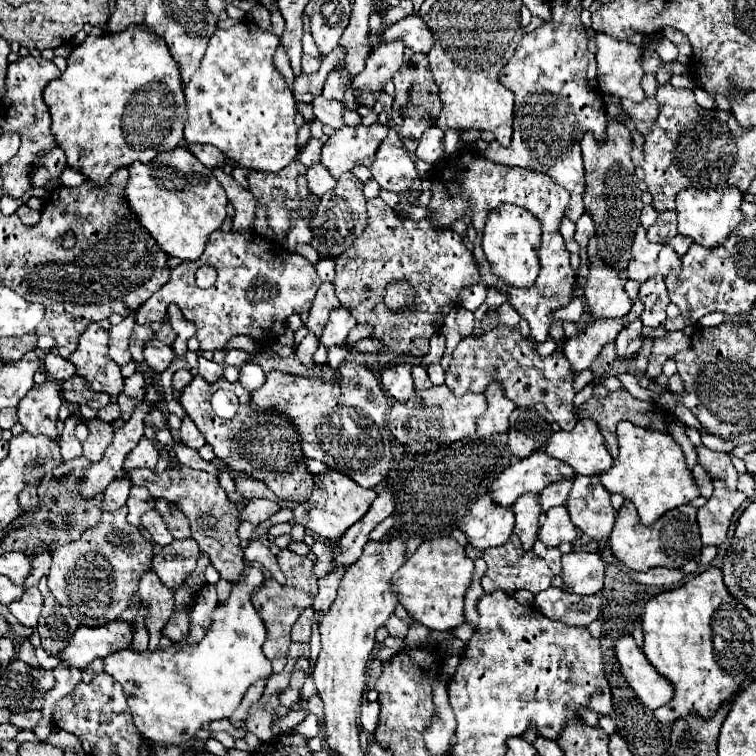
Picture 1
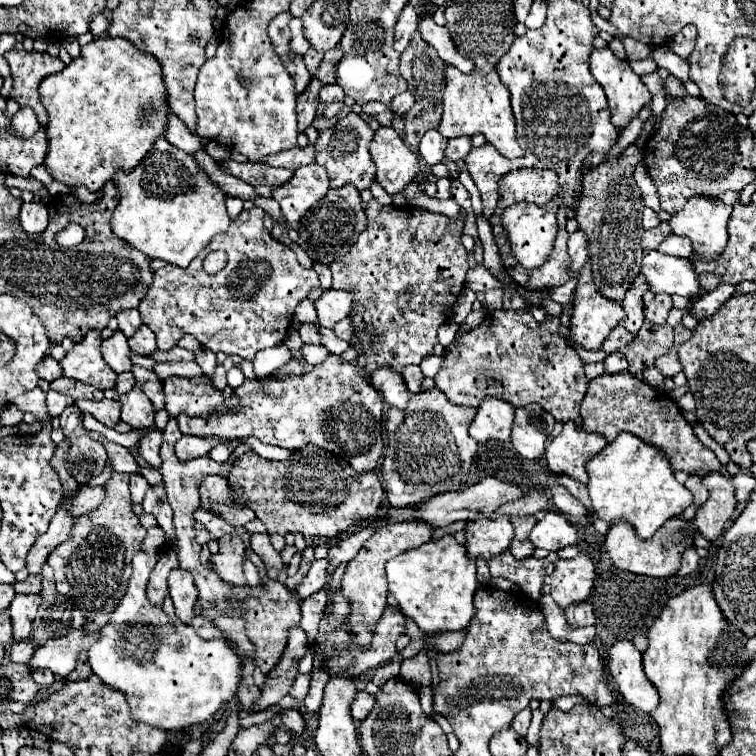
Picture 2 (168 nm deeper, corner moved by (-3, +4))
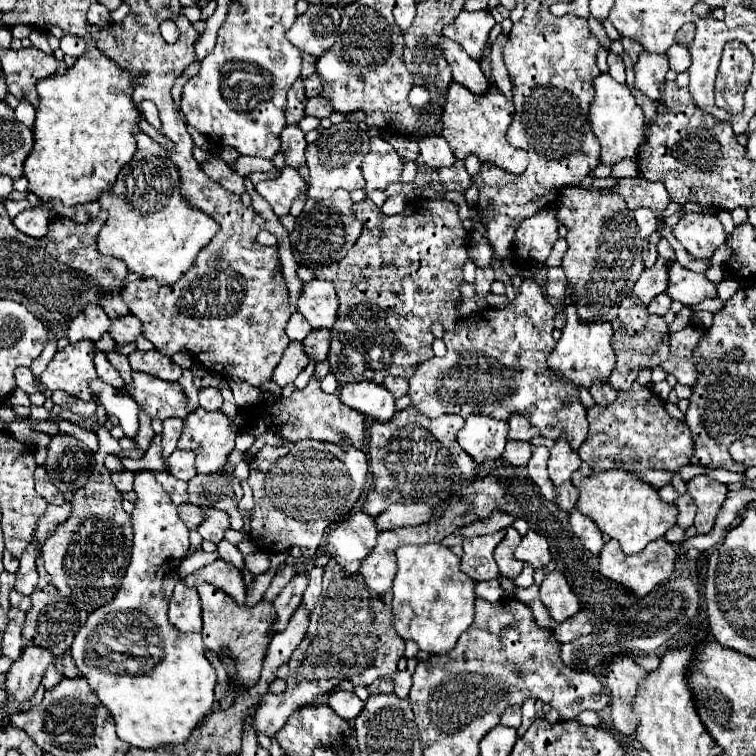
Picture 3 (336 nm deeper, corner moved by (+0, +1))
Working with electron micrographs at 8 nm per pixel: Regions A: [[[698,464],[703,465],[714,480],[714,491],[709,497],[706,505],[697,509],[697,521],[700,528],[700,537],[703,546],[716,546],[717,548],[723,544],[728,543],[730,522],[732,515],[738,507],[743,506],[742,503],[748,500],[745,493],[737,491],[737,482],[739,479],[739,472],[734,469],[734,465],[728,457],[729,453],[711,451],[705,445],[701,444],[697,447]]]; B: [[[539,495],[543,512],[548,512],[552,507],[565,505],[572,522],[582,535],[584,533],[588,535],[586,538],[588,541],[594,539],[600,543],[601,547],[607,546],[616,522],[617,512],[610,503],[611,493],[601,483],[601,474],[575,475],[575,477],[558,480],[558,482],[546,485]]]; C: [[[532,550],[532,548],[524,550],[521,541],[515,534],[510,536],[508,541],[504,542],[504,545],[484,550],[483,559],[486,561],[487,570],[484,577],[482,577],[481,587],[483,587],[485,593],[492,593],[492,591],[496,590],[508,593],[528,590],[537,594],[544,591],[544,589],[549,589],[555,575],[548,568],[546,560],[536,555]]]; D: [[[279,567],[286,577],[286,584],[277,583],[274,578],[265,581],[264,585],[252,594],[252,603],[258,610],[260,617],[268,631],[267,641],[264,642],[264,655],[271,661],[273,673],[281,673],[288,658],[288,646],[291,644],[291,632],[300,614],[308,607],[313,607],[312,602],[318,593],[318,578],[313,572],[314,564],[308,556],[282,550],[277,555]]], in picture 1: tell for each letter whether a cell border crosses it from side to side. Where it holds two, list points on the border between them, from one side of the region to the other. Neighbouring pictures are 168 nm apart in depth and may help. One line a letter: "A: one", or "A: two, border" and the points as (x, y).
A: two, border (714, 480), (719, 478), (731, 490), (736, 491)
B: two, border (576, 475), (570, 490), (565, 504)
C: one
D: one

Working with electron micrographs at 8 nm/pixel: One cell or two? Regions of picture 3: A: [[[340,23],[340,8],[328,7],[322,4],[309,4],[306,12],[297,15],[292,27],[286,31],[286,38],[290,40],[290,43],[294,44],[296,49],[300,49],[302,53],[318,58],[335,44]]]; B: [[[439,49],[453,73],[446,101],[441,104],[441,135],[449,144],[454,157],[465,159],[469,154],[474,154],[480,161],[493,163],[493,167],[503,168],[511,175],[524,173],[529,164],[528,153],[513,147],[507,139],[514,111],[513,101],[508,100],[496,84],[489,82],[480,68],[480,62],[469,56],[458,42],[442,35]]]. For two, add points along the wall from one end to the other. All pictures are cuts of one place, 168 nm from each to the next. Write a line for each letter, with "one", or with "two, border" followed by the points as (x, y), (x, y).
A: one
B: two, border (453, 81), (457, 81), (476, 94), (484, 93), (489, 82)

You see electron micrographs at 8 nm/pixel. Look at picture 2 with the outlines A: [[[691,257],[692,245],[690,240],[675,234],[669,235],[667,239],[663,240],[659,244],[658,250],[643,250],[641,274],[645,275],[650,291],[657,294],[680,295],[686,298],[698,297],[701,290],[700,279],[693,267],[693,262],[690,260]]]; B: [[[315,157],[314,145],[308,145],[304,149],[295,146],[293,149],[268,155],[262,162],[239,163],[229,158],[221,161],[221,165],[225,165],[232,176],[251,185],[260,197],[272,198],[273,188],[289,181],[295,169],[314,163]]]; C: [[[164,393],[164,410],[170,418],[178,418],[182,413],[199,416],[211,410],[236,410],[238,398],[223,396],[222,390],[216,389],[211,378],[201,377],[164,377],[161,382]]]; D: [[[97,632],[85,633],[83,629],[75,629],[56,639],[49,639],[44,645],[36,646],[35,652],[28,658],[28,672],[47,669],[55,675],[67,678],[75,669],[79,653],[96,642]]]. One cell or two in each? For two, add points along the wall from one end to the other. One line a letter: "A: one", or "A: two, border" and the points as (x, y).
A: two, border (658, 251), (674, 255), (689, 258)
B: two, border (261, 162), (271, 166), (289, 168), (293, 172)
C: one
D: one

